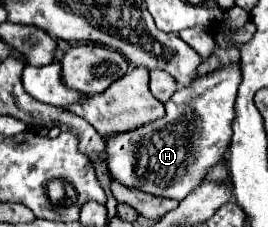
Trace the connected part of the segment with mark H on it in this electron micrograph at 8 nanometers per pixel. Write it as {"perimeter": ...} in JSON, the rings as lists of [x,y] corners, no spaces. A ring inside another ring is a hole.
{"perimeter":[[[228,64],[220,70],[214,70],[212,74],[198,76],[196,82],[190,86],[182,86],[176,90],[176,94],[166,102],[166,116],[150,122],[138,130],[116,134],[106,140],[108,148],[108,168],[114,180],[122,182],[124,186],[132,186],[156,196],[164,198],[176,198],[182,200],[192,190],[196,190],[204,182],[204,174],[216,164],[226,160],[228,146],[232,140],[232,122],[236,118],[234,106],[236,106],[236,94],[240,86],[242,70],[240,64]]]}

